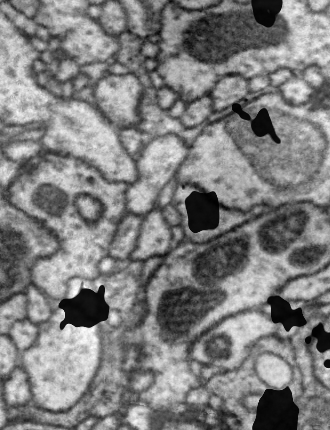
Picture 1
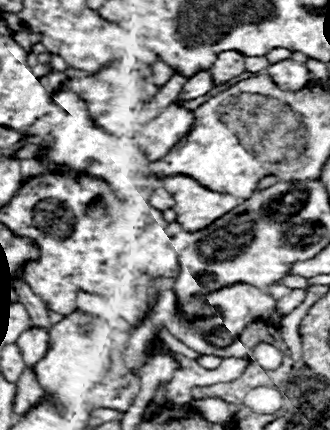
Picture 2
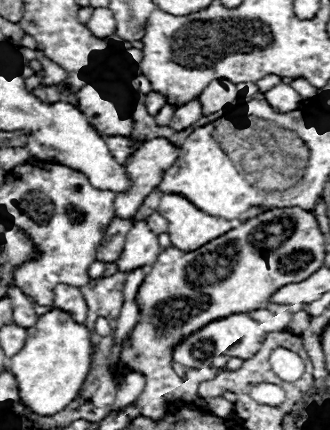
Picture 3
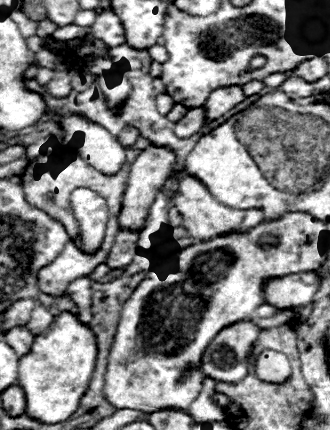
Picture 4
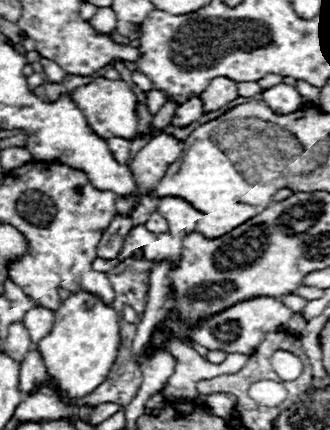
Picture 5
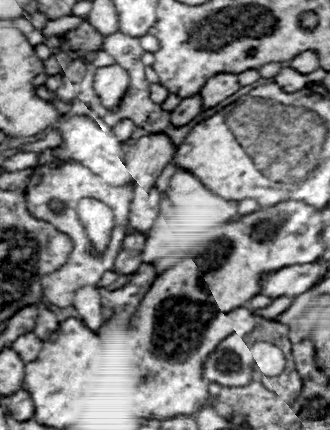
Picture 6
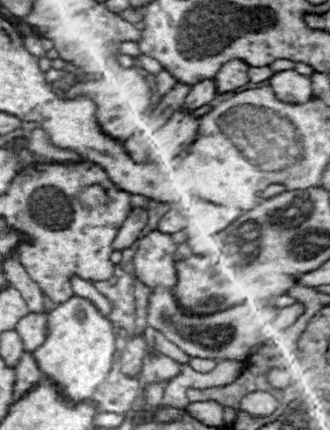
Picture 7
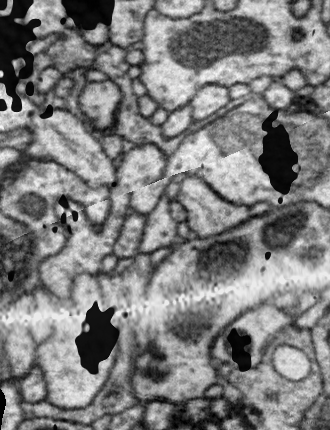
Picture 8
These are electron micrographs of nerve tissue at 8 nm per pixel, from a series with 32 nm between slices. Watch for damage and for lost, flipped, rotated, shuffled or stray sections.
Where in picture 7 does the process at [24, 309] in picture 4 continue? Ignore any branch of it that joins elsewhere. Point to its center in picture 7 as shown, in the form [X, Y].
[10, 306]

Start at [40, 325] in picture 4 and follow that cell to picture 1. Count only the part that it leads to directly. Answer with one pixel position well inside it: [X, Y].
[39, 311]

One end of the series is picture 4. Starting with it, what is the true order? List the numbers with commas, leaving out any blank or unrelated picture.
4, 6, 8, 1, 3, 5, 2, 7

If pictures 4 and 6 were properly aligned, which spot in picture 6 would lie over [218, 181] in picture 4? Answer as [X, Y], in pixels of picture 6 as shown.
[212, 172]

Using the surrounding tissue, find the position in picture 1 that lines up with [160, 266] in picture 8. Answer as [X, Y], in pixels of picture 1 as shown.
[155, 269]

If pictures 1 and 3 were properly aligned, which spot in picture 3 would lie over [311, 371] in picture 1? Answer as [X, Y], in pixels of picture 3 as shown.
[324, 364]

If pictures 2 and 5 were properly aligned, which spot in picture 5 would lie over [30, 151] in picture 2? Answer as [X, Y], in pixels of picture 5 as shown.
[11, 141]

